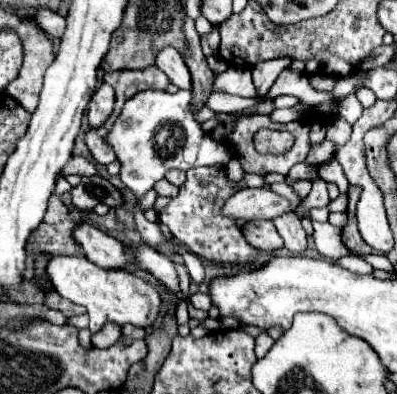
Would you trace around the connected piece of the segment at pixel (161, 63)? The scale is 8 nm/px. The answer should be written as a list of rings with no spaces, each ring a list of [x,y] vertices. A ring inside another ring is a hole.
[[[172,46],[168,48],[162,48],[156,56],[156,66],[170,78],[172,84],[176,84],[178,88],[182,90],[188,90],[192,88],[192,82],[190,82],[190,72],[180,56],[180,52]]]

